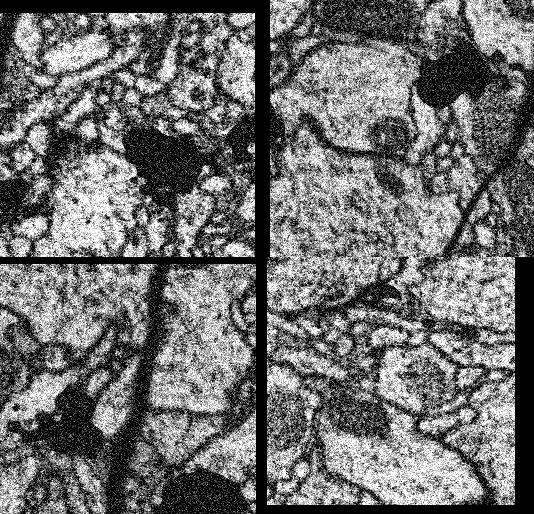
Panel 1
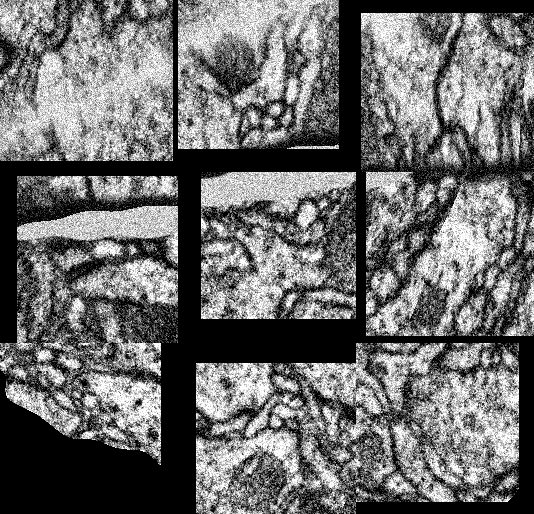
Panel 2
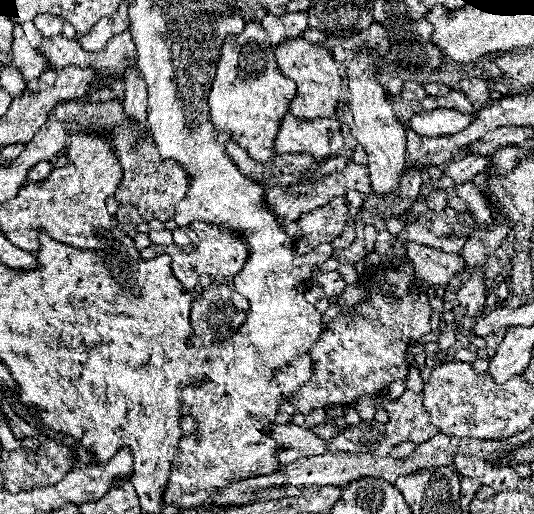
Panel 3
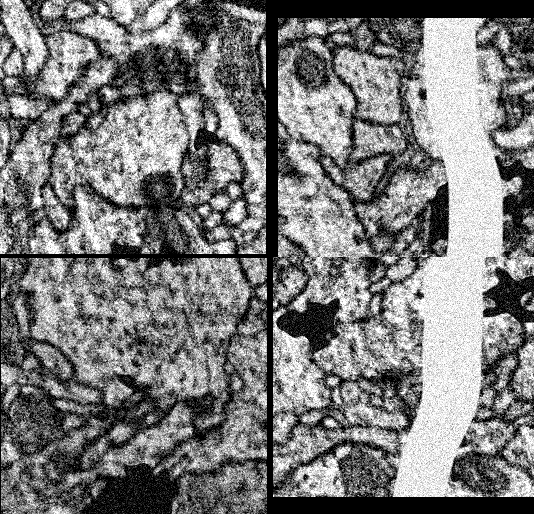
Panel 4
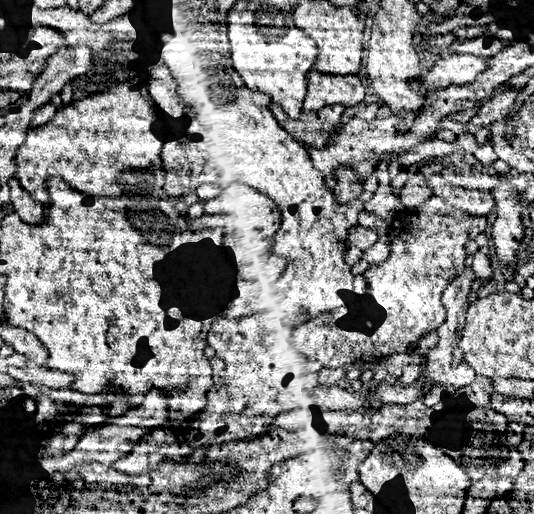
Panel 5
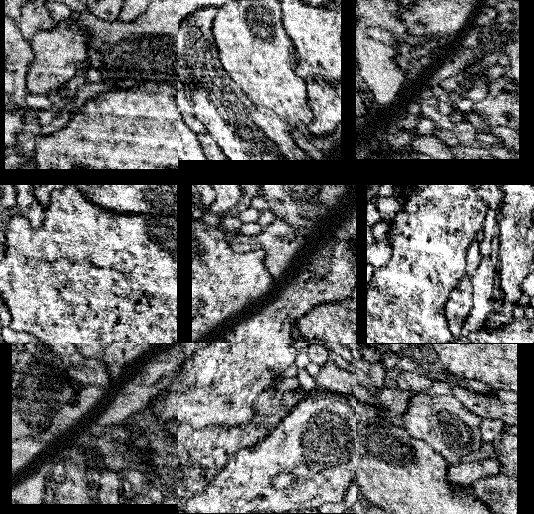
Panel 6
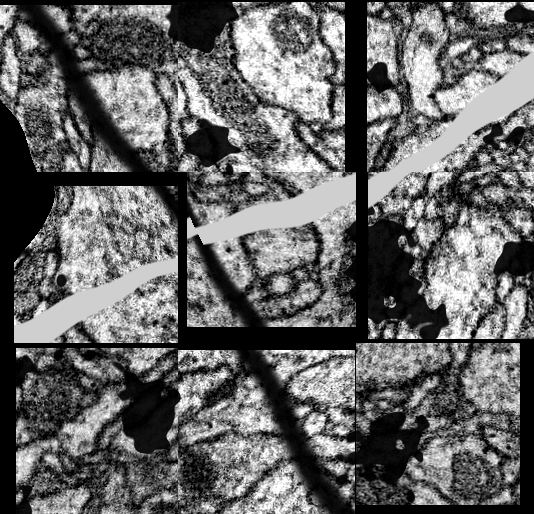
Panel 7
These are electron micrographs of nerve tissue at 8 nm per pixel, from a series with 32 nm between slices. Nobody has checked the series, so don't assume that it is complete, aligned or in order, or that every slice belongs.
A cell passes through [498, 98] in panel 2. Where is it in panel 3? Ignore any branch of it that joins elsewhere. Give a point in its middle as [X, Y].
[317, 72]

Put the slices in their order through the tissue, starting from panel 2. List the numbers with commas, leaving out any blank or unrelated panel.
2, 1, 6, 7, 4, 5, 3

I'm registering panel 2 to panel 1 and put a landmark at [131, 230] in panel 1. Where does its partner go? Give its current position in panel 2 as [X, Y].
[473, 290]

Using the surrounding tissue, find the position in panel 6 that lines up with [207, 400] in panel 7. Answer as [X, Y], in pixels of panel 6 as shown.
[169, 375]

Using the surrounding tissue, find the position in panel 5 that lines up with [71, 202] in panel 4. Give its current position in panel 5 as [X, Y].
[40, 192]

